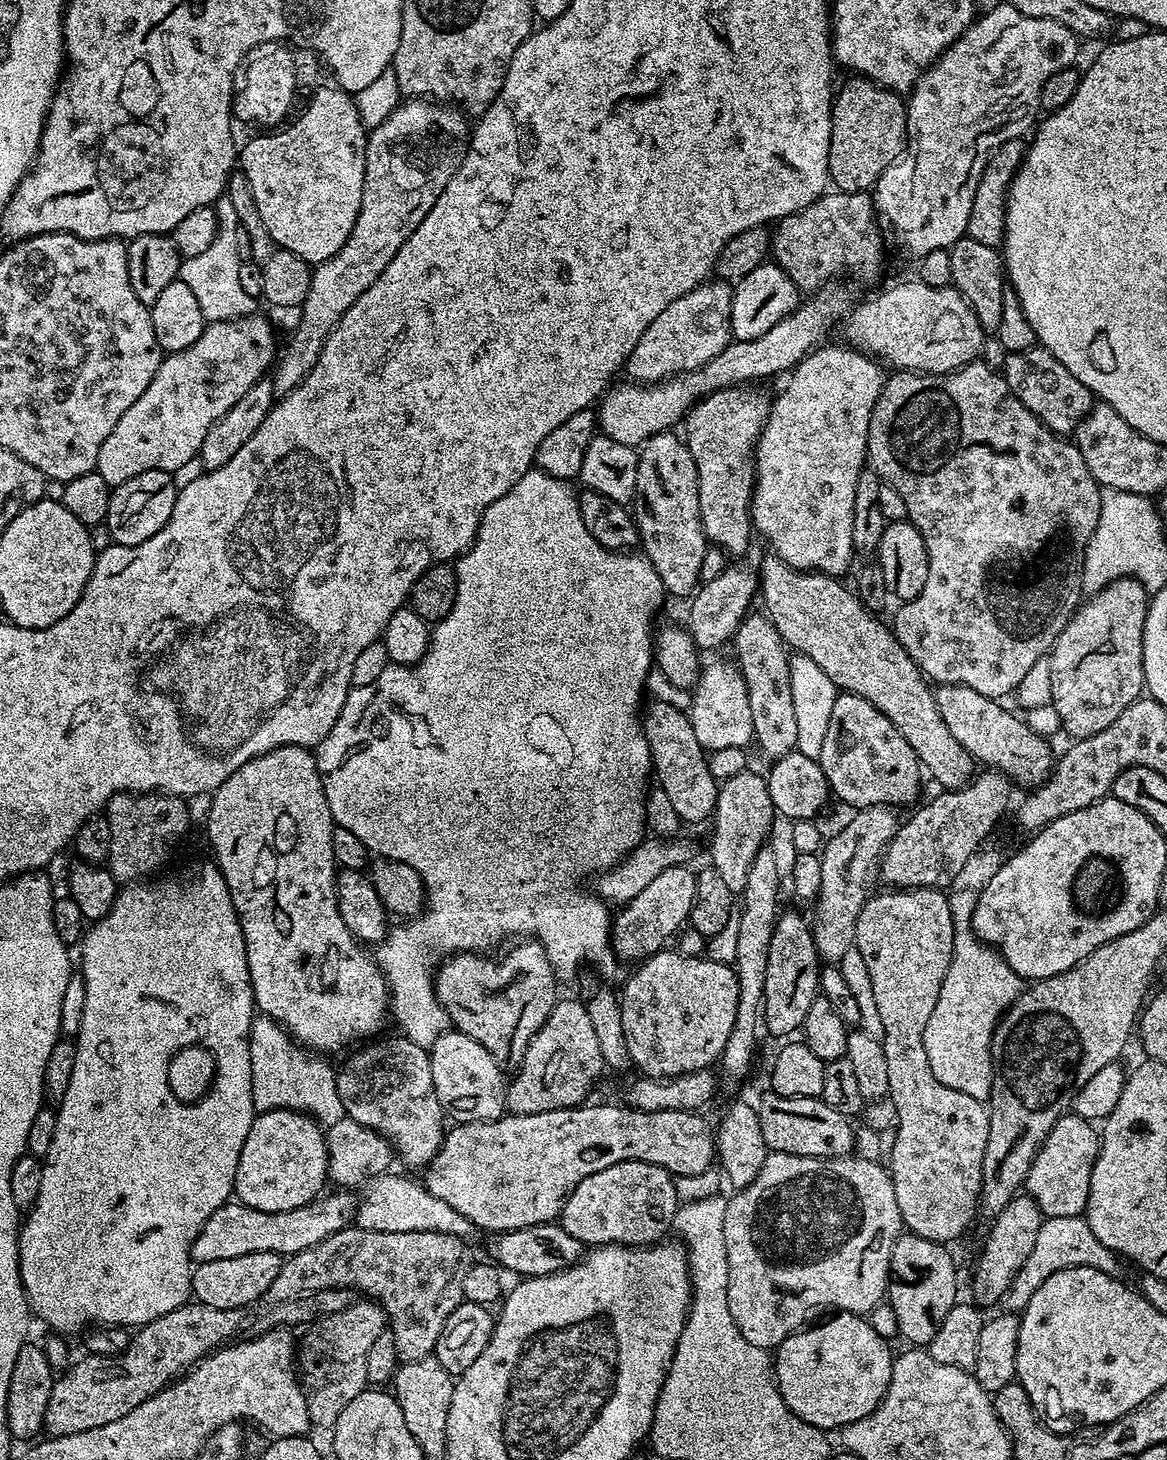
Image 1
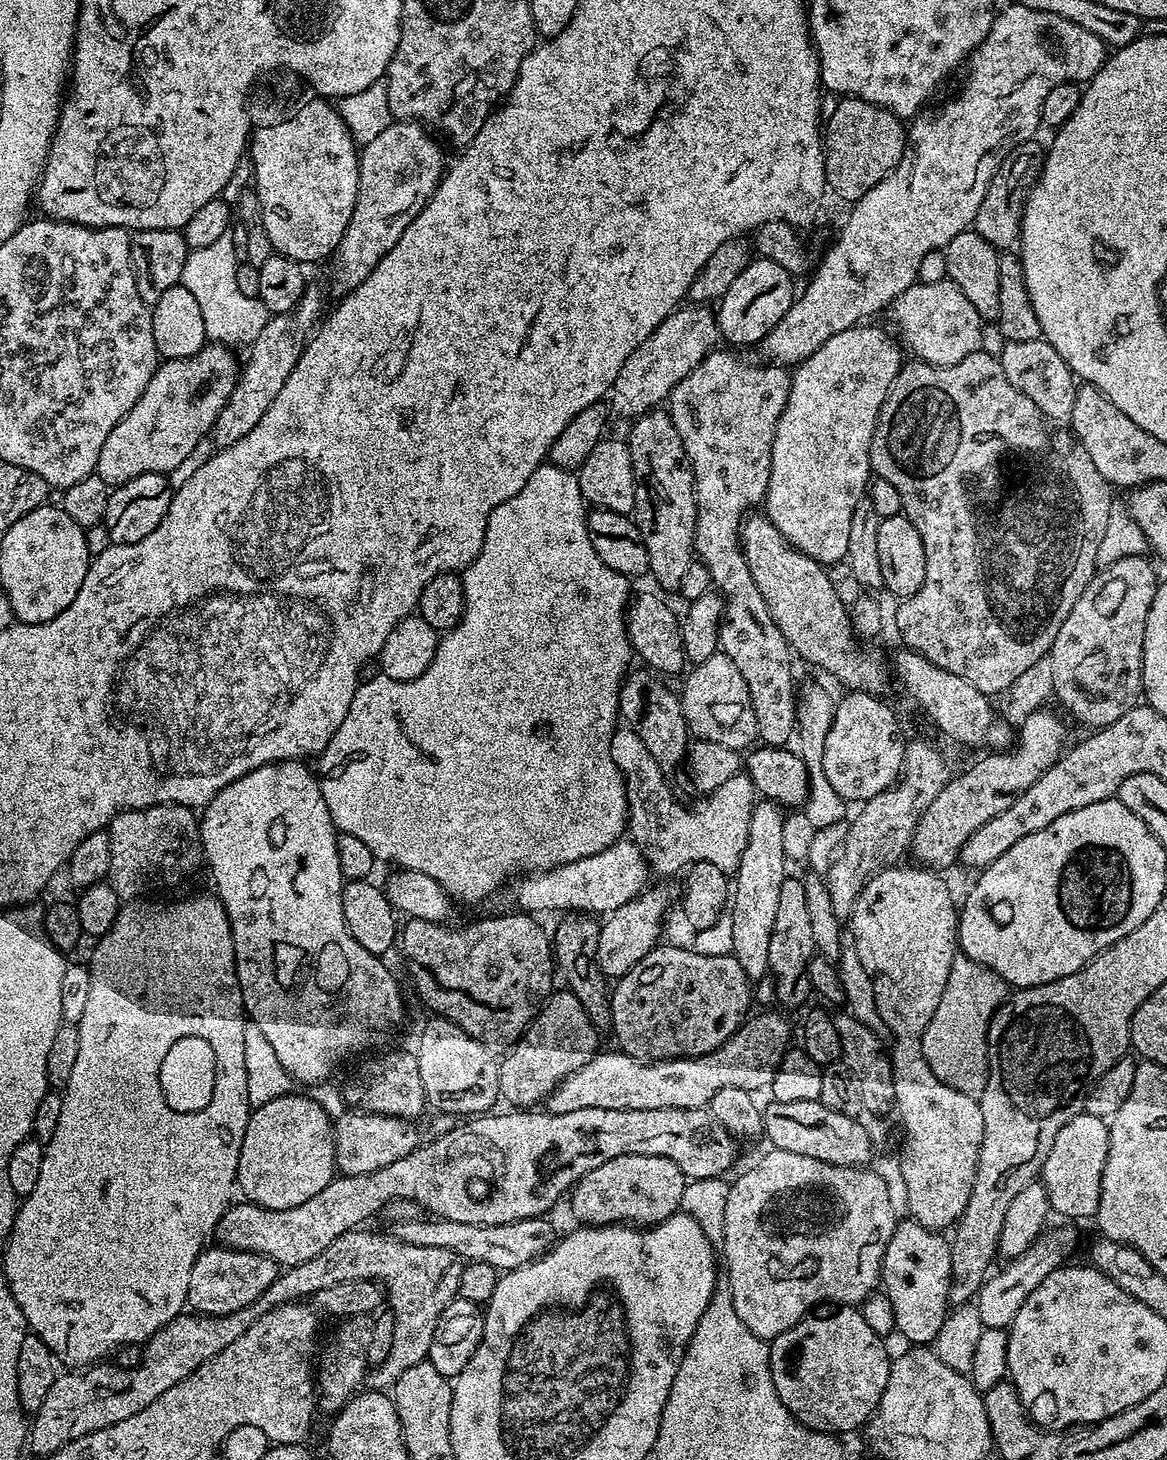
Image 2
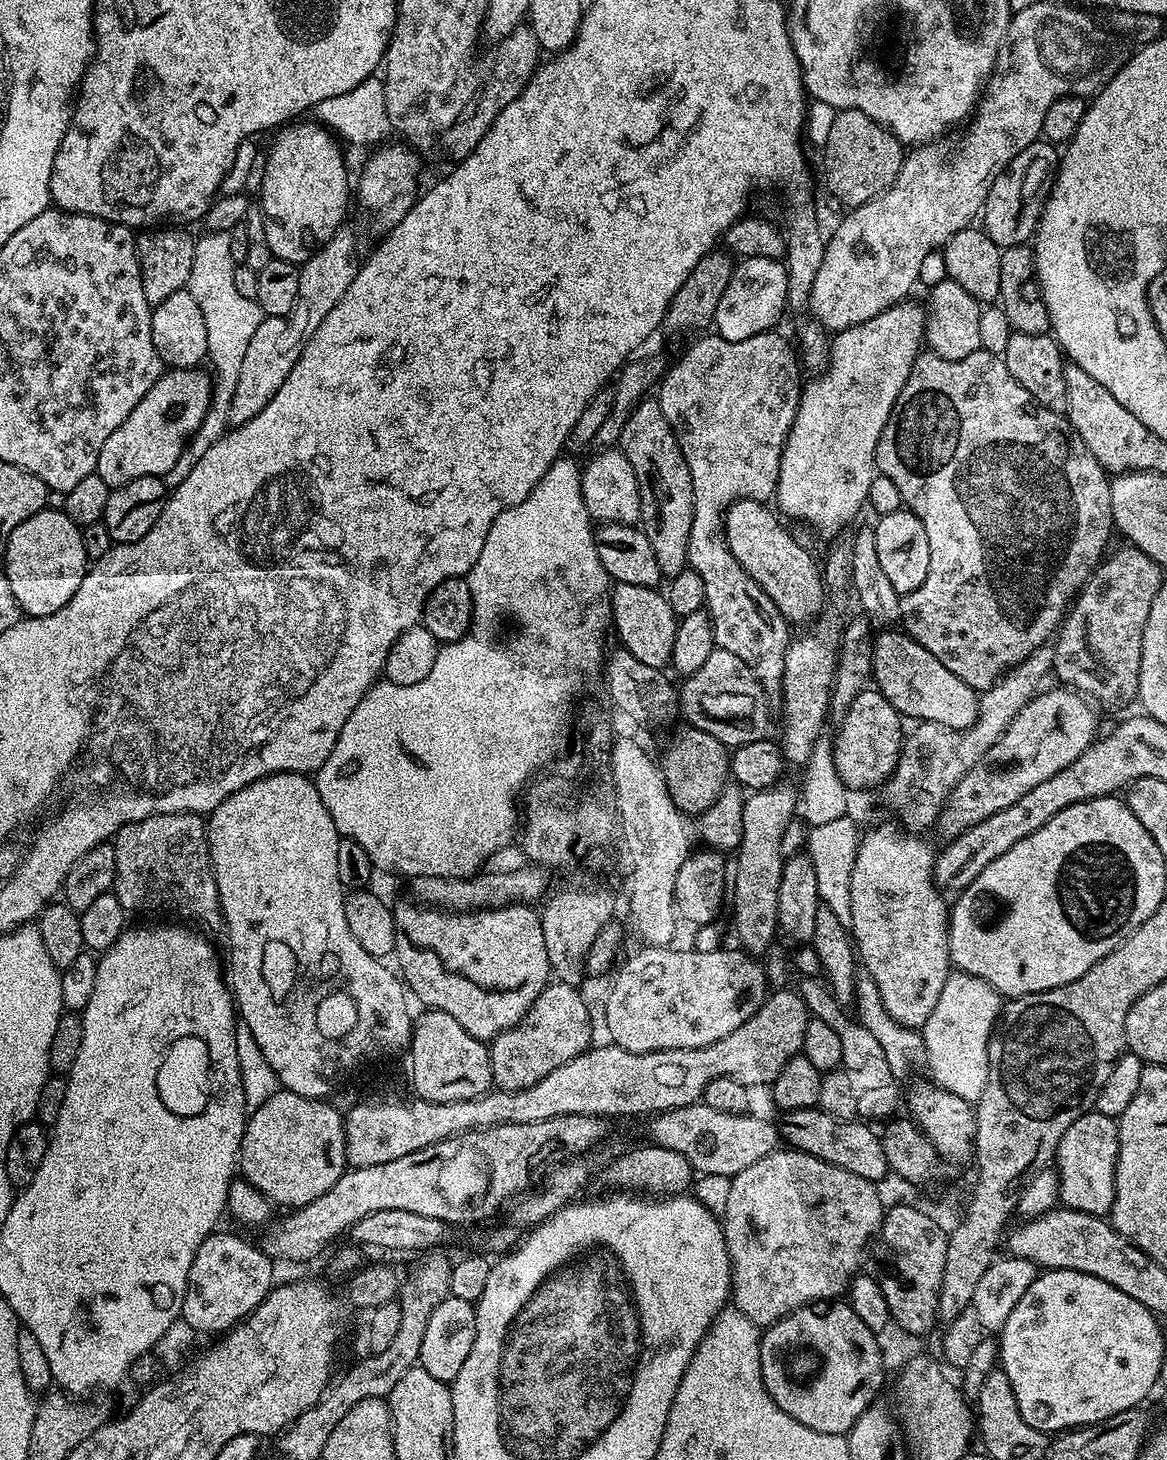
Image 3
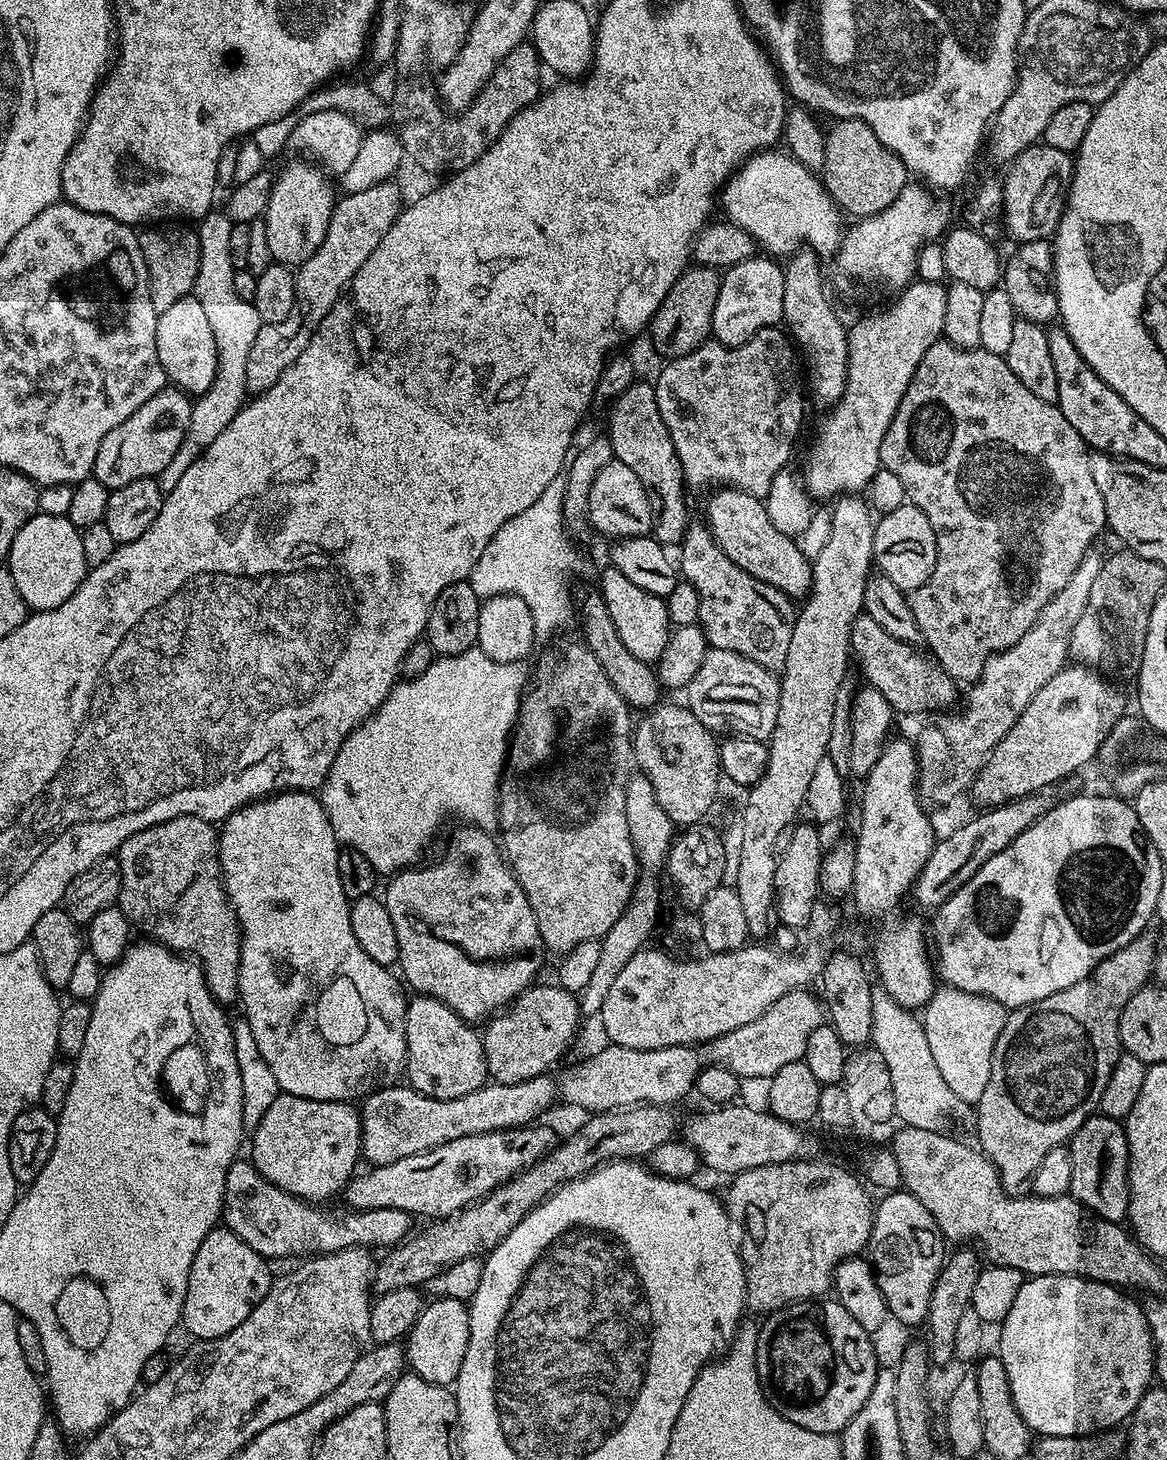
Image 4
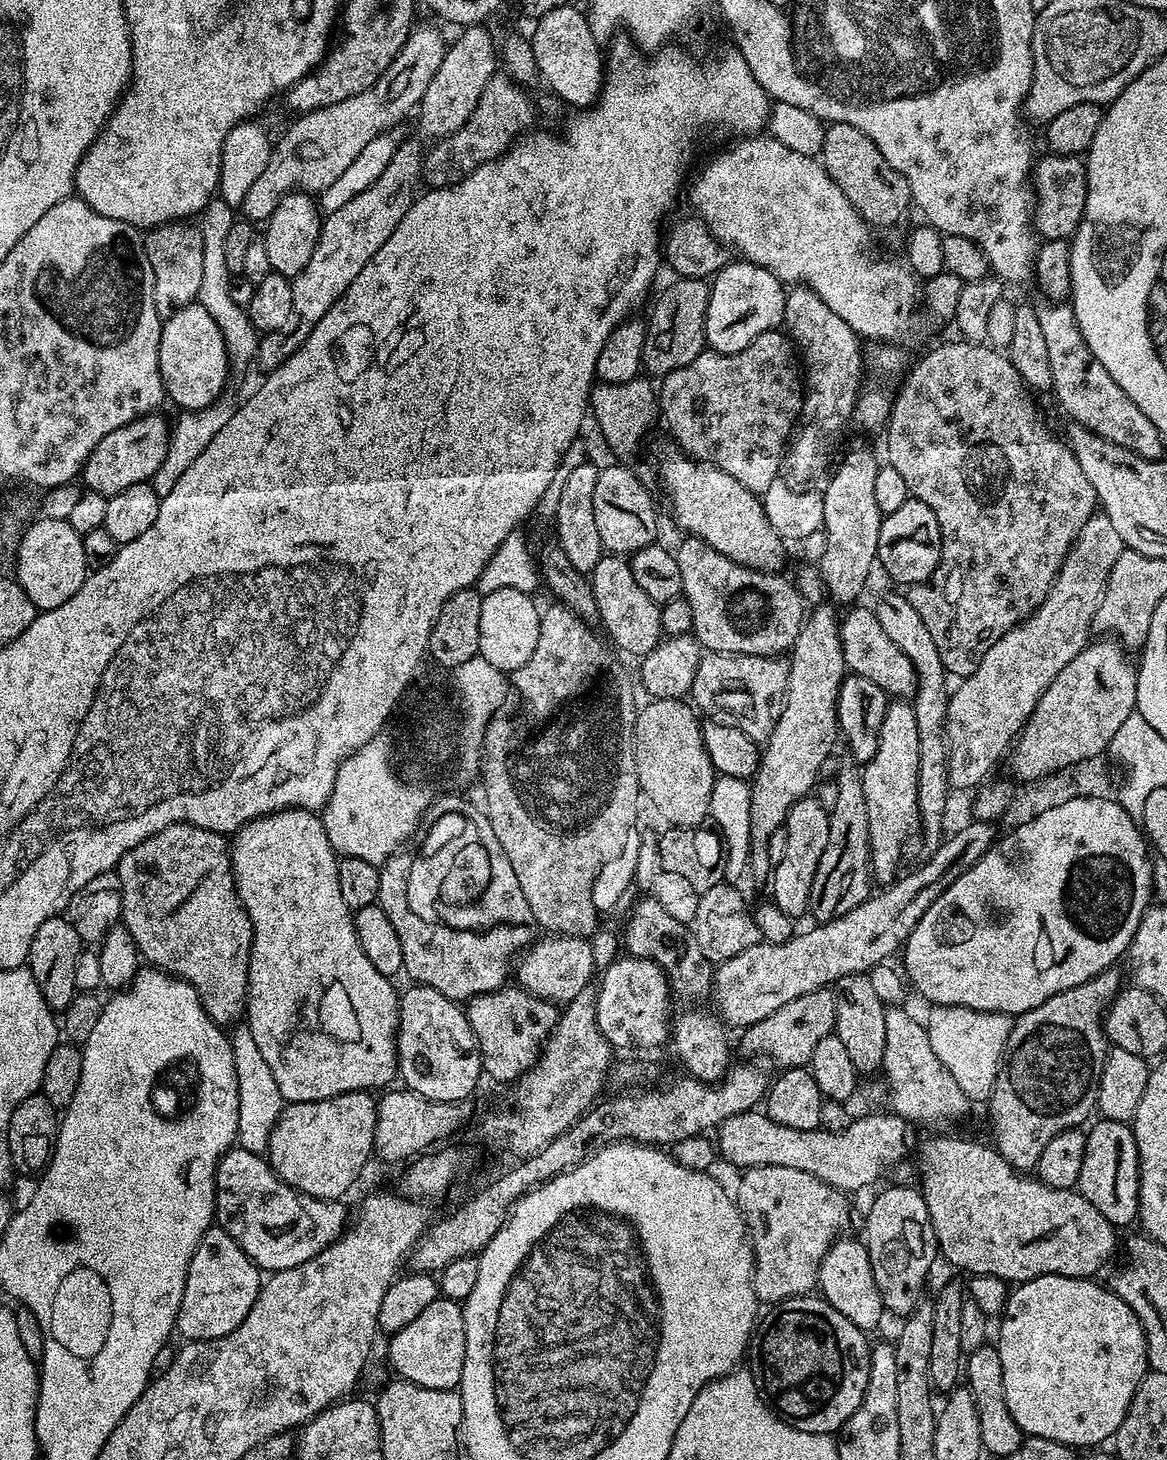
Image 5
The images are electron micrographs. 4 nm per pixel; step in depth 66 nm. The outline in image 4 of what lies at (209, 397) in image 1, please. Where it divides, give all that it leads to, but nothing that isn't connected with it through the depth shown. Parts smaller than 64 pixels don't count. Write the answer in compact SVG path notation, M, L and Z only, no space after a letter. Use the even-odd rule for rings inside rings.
M165 386L145 404L138 406L138 410L134 410L122 426L114 426L114 430L102 438L92 476L109 490L121 488L135 480L159 477L160 472L170 466L170 458L178 454L178 446L182 446L182 438L190 426L192 406L189 393L181 392L175 386Z

